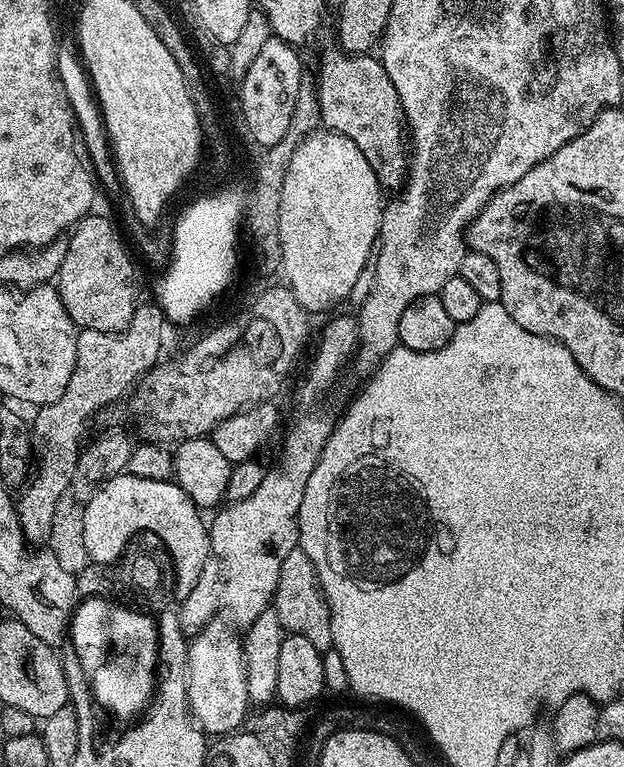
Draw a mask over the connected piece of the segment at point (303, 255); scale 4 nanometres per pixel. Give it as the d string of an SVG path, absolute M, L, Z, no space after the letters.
M316 128L295 148L283 178L279 206L280 263L288 287L310 314L326 310L330 304L351 295L358 274L365 271L379 237L384 205L382 195L384 192L377 182L376 172L348 136L331 129Z

